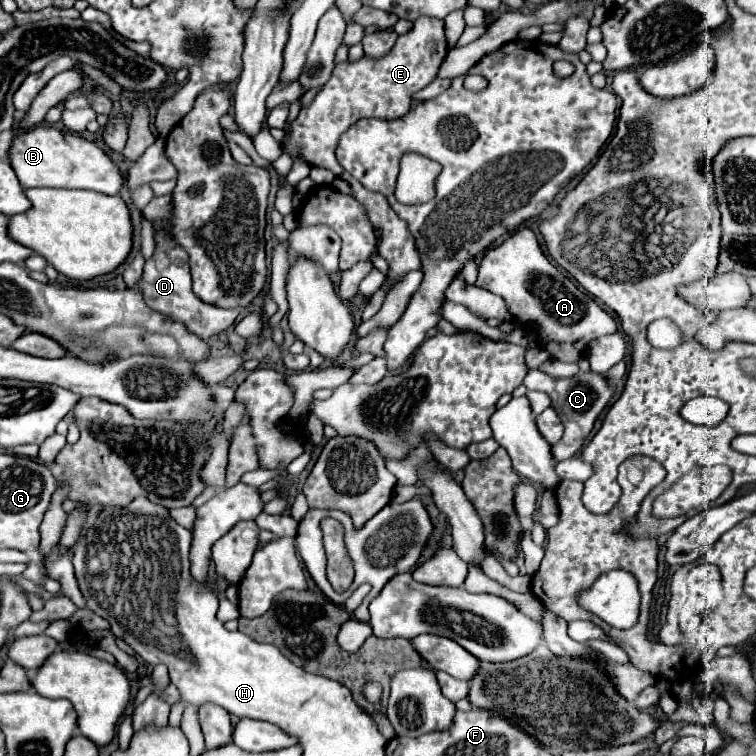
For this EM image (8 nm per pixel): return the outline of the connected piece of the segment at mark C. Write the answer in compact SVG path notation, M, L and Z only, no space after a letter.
M530 370L526 380L524 380L524 386L528 390L540 390L540 392L548 394L550 400L552 400L552 406L556 408L556 412L562 414L564 436L556 446L552 446L552 452L554 452L556 460L572 458L582 450L582 446L584 446L586 438L590 436L590 430L592 430L598 414L604 410L604 406L608 404L608 400L614 394L614 388L616 388L604 374L598 374L594 370L578 372L572 378L558 378L558 380L544 374L542 370Z

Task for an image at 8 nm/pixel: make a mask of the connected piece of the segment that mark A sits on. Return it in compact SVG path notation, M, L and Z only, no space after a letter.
M528 228L512 232L500 246L490 248L484 254L484 258L482 258L480 266L478 266L476 286L502 296L506 300L506 306L510 308L510 314L514 316L514 320L518 320L522 326L534 326L534 330L540 336L540 346L544 350L548 350L550 356L554 356L558 360L564 360L564 362L576 362L578 356L590 344L590 340L594 340L598 336L604 336L604 334L612 334L618 328L616 320L604 308L600 308L586 292L580 290L580 286L572 278L564 276L544 256L536 234L532 230L528 230Z

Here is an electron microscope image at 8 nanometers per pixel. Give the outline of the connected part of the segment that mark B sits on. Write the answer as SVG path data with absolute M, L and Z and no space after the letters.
M38 124L28 128L26 132L18 132L14 136L14 146L8 152L10 158L10 166L16 172L20 184L24 188L84 188L84 190L94 190L100 194L118 194L124 178L120 174L120 170L112 164L112 160L90 140L86 140L82 134L70 132L70 130L62 130L50 124Z

